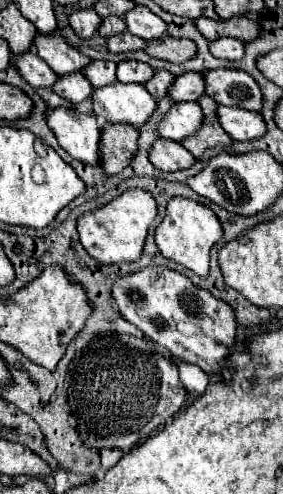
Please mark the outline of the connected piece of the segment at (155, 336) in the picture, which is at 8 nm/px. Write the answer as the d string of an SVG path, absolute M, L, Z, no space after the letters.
M146 267L116 279L112 285L112 299L126 321L136 325L148 339L166 347L174 359L194 363L208 375L218 373L220 361L228 359L228 349L234 345L234 333L236 333L234 311L228 303L224 303L222 299L216 299L206 289L192 285L192 281L186 275L172 271L168 267Z

